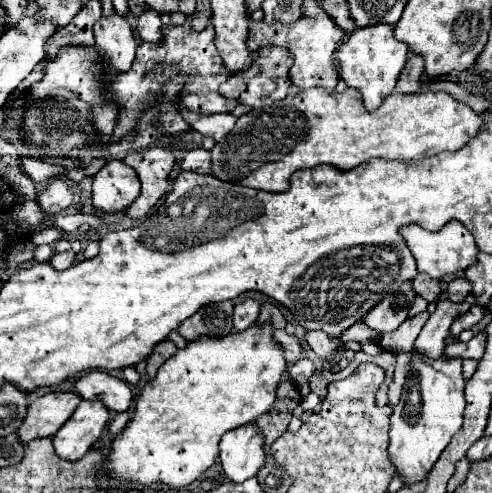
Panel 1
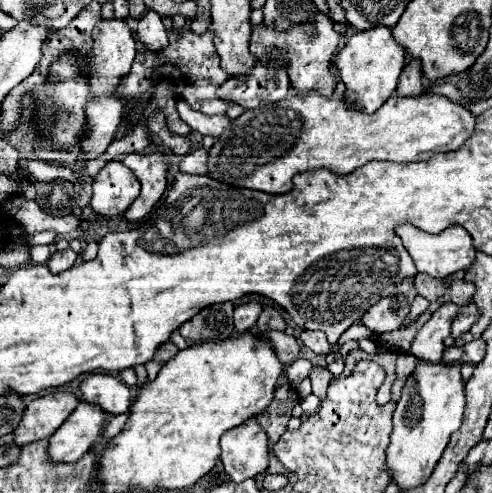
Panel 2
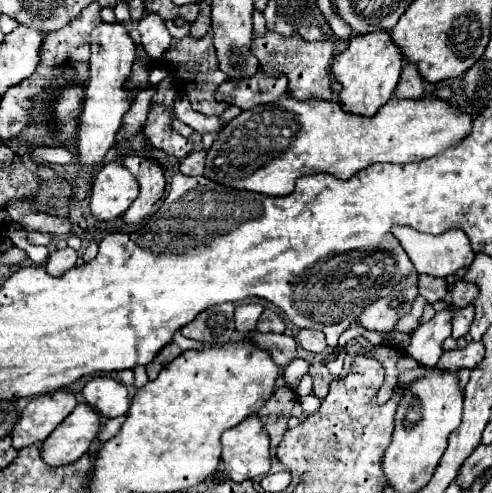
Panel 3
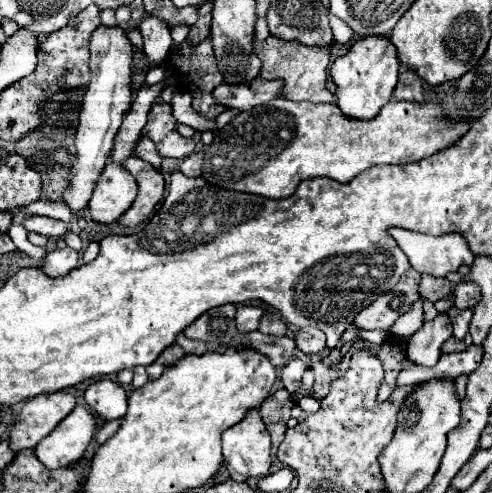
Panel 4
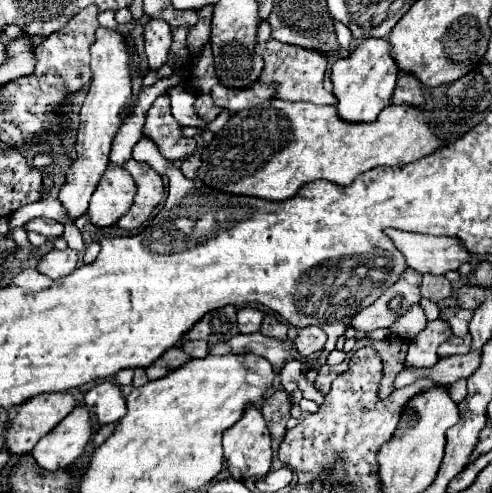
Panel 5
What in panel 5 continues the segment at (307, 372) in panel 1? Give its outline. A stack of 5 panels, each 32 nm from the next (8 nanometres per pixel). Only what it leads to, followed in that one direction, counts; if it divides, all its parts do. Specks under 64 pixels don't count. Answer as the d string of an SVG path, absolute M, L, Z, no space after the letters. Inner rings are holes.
M290 360L288 364L284 364L282 372L280 372L280 382L282 388L286 392L294 392L296 390L296 380L302 376L302 362L300 360Z

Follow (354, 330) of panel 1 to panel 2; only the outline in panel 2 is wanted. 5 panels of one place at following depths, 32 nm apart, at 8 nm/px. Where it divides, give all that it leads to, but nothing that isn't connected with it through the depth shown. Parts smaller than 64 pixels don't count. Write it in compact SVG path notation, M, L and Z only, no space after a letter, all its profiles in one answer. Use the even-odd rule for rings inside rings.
M356 322L356 324L352 324L342 336L340 336L340 340L338 340L338 344L342 346L344 342L348 342L348 340L360 340L360 338L368 338L372 334L372 330L364 330L364 324L360 324L360 322Z

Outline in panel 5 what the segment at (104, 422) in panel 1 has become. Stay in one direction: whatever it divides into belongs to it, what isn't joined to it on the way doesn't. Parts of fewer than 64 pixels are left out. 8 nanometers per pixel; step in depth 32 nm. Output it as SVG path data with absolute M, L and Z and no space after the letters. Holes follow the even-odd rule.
M76 406L48 436L40 438L32 448L36 464L48 472L68 468L76 458L82 456L86 444L92 438L92 424L88 410Z

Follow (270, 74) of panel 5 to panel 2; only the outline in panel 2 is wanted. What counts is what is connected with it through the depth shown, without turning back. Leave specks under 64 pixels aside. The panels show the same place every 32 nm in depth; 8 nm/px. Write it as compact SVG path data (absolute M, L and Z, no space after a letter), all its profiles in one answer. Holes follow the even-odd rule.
M316 12L312 24L294 26L288 32L276 32L274 28L268 28L268 26L254 28L252 40L250 40L250 52L258 60L266 62L270 50L280 50L280 64L286 64L290 86L296 88L298 94L316 90L322 96L330 98L334 92L334 84L336 84L336 72L334 72L332 60L334 60L334 54L338 50L338 42L340 42L340 34L334 32L328 16L324 16L322 12ZM312 30L316 30L316 36L310 36Z

